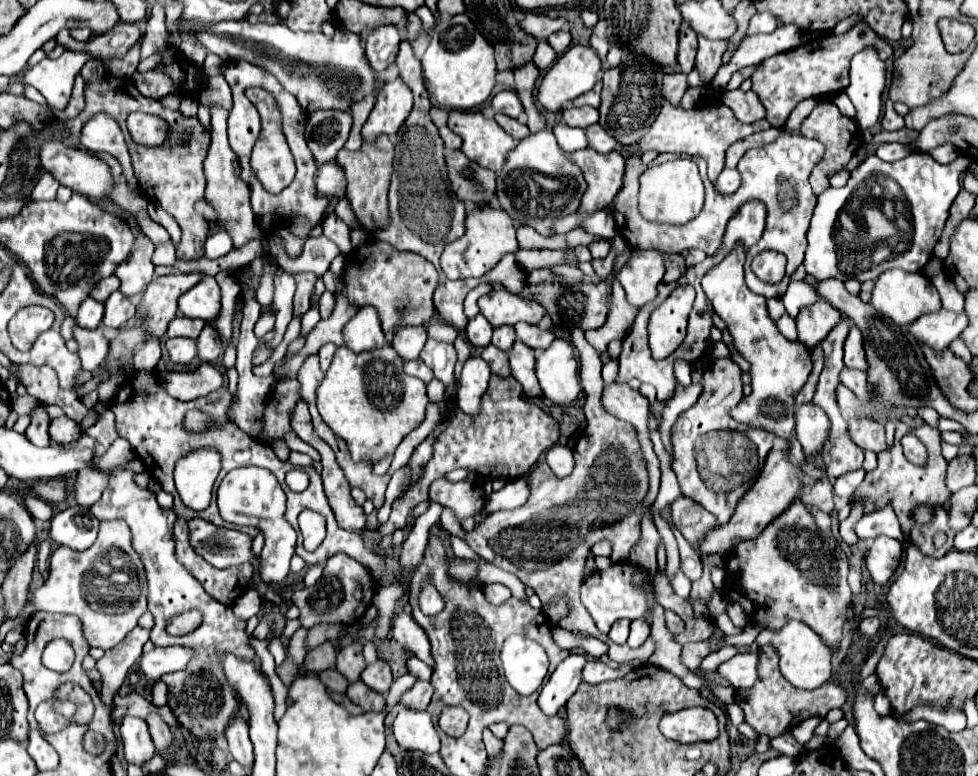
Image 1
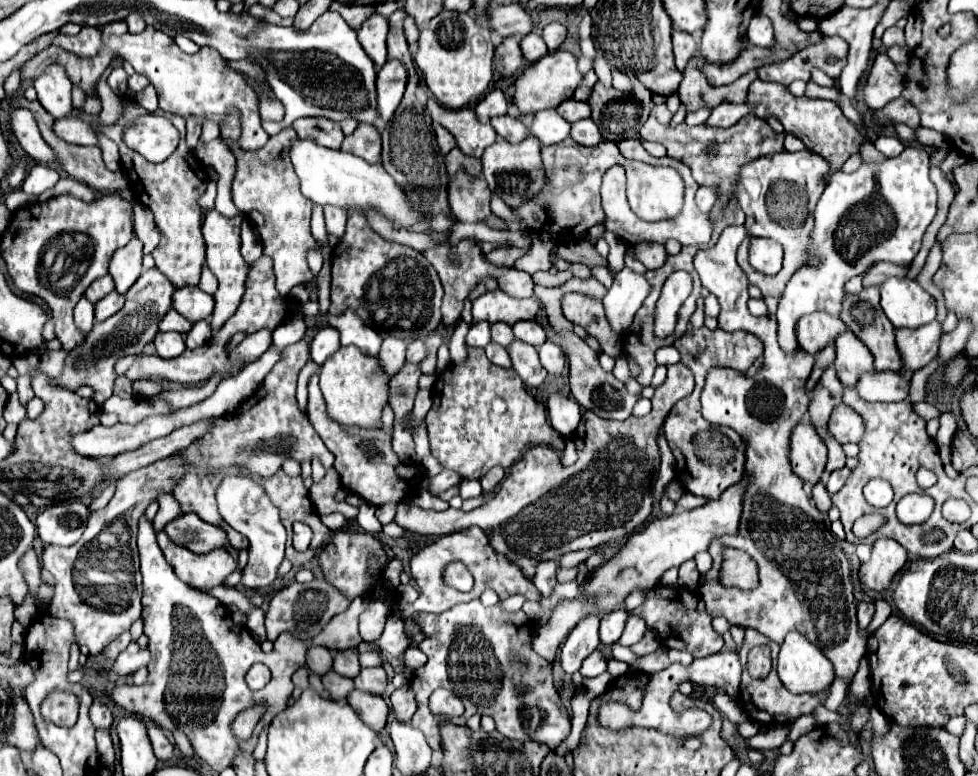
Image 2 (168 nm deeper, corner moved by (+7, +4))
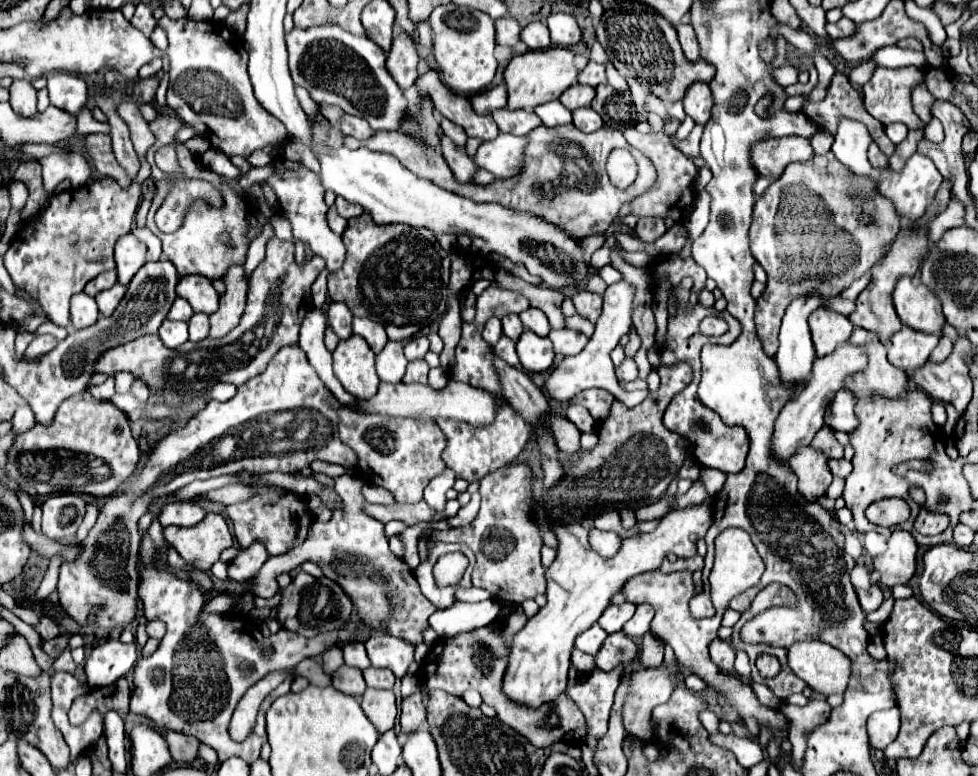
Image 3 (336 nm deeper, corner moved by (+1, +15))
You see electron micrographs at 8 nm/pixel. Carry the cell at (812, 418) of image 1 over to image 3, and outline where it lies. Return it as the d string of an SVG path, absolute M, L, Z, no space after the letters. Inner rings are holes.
M803 447L789 459L789 467L797 475L799 493L809 497L809 501L817 501L825 495L833 475L827 467L827 457L821 451Z

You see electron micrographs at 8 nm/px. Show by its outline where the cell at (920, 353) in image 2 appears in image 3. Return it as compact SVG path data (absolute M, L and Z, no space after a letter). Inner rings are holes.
M903 325L893 337L891 337L891 347L889 347L889 361L895 367L901 367L905 371L919 369L925 365L929 359L931 351L937 347L939 337L927 335L921 331L915 331L907 325Z

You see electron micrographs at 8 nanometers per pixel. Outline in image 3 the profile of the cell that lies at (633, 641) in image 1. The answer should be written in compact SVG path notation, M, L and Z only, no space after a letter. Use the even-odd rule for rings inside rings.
M643 603L643 605L637 605L637 611L635 615L625 623L623 631L633 637L633 639L641 639L647 631L649 631L649 625L651 625L651 619L653 619L653 607L649 603Z

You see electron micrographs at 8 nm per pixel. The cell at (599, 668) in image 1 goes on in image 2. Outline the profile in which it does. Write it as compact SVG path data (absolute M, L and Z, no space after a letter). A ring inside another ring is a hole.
M595 650L591 656L587 656L583 660L583 666L581 666L581 674L587 676L587 678L595 678L599 674L603 674L607 670L607 660L603 658L603 654L599 650Z

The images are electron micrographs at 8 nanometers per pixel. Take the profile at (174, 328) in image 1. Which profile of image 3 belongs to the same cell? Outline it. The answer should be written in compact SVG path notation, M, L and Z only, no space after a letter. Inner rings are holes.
M177 297L167 317L169 317L169 319L177 319L177 321L189 321L189 319L191 319L191 315L193 315L191 305L189 305L183 297Z

